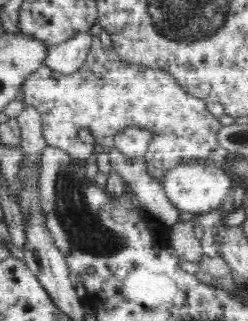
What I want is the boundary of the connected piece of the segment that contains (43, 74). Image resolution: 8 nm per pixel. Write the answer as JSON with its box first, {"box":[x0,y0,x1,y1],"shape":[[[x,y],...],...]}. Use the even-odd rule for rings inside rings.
{"box":[20,36,231,181],"shape":[[[99,36],[92,37],[92,47],[89,51],[89,56],[87,57],[87,61],[83,64],[83,67],[75,73],[71,73],[71,75],[63,75],[50,67],[47,67],[46,64],[40,65],[25,81],[21,84],[20,87],[21,93],[23,93],[23,101],[26,105],[32,105],[42,117],[43,124],[43,136],[45,136],[45,142],[47,145],[59,148],[65,151],[66,154],[69,154],[71,158],[74,160],[79,160],[80,163],[83,163],[83,159],[81,159],[81,139],[77,136],[79,133],[79,129],[83,129],[83,127],[87,127],[92,133],[95,143],[101,144],[105,146],[107,149],[110,149],[114,145],[114,135],[118,131],[123,131],[126,127],[139,127],[147,130],[151,130],[151,134],[153,134],[153,139],[151,139],[151,143],[148,145],[148,149],[144,154],[146,158],[146,169],[148,173],[151,174],[157,181],[161,181],[163,174],[166,171],[172,169],[172,167],[178,166],[180,163],[200,163],[200,164],[213,164],[220,168],[225,168],[227,165],[227,161],[231,158],[228,155],[228,151],[219,145],[217,141],[217,132],[219,128],[222,126],[217,117],[213,116],[209,110],[207,110],[206,102],[203,99],[199,99],[197,96],[189,95],[187,91],[185,91],[177,82],[176,79],[167,71],[163,71],[162,69],[157,69],[155,67],[149,66],[141,66],[141,65],[133,65],[127,64],[125,61],[119,58],[119,55],[115,53],[113,47],[111,47],[108,51],[104,51],[101,40]]]}

